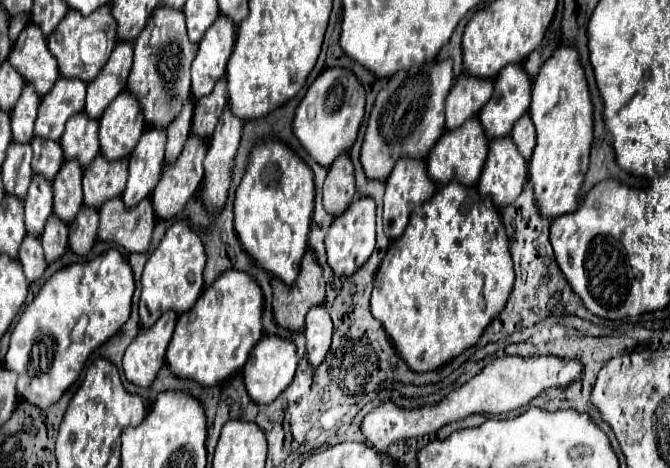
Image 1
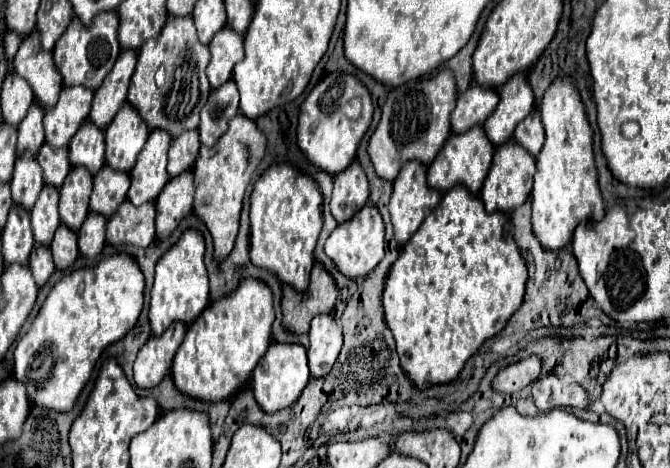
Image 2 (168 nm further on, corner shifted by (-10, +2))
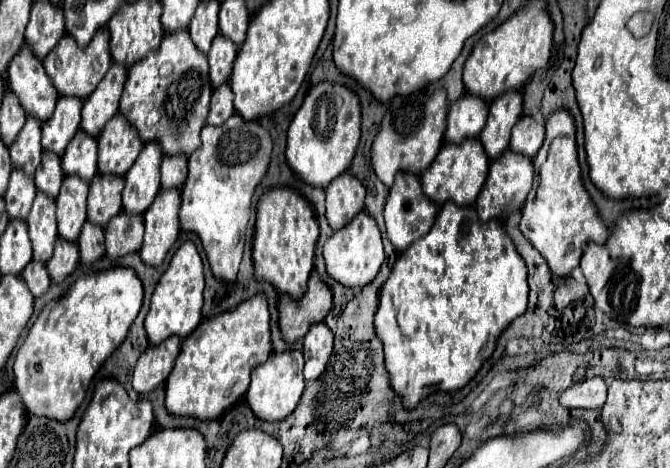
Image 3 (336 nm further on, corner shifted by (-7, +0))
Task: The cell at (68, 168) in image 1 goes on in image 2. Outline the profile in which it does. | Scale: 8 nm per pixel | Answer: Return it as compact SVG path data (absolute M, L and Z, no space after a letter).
M76 166L60 188L60 218L74 232L80 230L88 214L88 198L92 192L92 174L84 166Z

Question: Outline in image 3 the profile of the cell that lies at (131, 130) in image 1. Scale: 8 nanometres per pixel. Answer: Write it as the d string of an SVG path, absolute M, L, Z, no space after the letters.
M115 116L97 138L99 144L99 174L115 174L125 176L125 172L131 168L135 158L139 156L143 144L139 136L135 136L135 130L123 116Z

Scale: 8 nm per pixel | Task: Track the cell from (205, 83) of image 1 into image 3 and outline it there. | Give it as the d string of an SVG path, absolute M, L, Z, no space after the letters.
M217 34L213 44L211 44L211 50L207 54L209 78L211 78L213 88L219 88L221 84L225 84L229 80L235 56L237 56L237 46L231 40L227 40L225 36Z

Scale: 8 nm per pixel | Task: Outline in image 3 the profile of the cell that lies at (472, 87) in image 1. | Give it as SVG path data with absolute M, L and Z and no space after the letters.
M465 94L457 102L449 106L447 112L447 130L445 140L453 144L461 144L471 136L479 136L483 124L487 122L487 102L479 100L477 96Z

